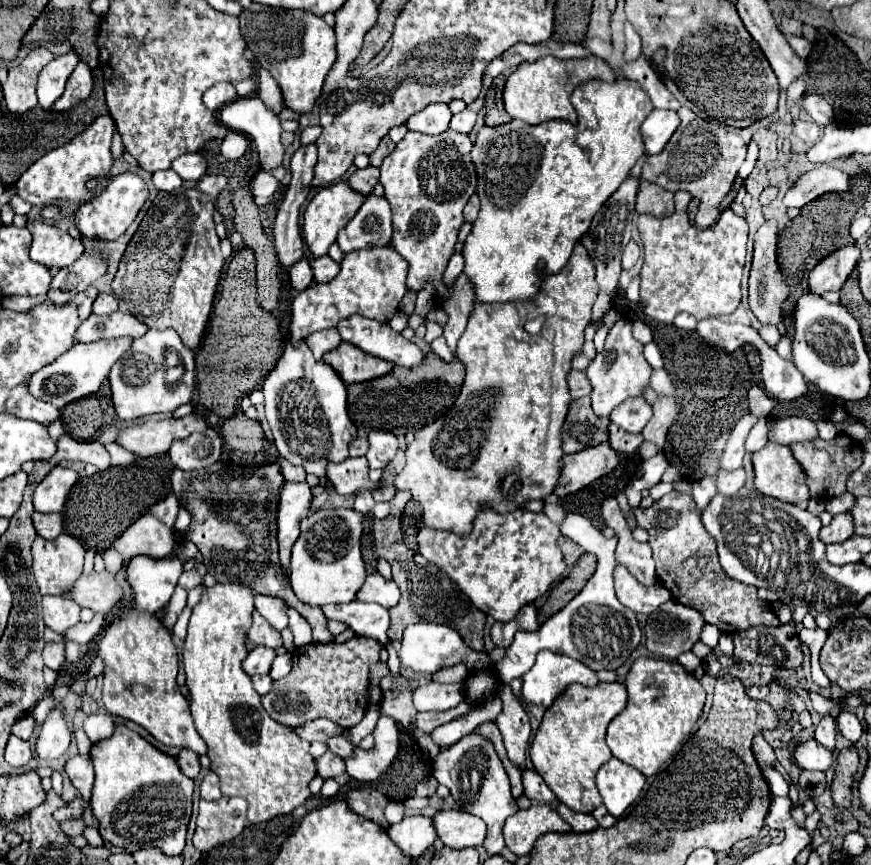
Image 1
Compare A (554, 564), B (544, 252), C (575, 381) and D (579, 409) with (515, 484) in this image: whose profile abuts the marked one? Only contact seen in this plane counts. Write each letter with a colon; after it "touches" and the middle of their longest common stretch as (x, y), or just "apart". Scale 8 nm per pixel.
A: touches (473, 521)
B: touches (540, 286)
C: touches (568, 385)
D: touches (562, 427)

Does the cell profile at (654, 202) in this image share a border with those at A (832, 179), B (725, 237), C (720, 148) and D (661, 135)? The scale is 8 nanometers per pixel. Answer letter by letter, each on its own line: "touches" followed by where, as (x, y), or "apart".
A: apart
B: touches (665, 215)
C: touches (658, 185)
D: apart

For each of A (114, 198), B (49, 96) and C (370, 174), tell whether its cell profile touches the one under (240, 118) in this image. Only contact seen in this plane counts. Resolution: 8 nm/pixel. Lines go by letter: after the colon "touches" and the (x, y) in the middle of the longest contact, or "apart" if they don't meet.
A: apart
B: apart
C: apart

